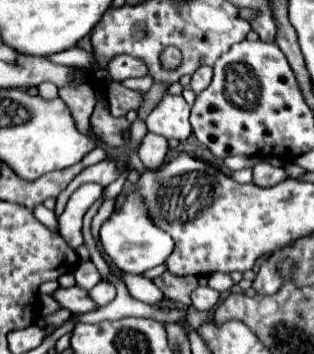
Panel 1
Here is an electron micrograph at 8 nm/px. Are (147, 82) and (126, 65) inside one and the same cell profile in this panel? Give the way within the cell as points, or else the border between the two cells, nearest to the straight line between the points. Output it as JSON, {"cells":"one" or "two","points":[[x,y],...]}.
{"cells":"two","points":[[121,83],[122,81],[129,78],[140,78],[149,74]]}

